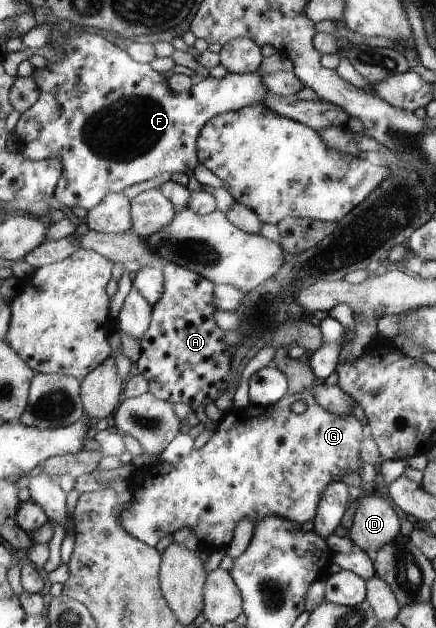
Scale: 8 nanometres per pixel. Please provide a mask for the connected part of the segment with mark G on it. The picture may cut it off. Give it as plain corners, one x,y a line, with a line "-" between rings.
313,389
304,390
300,393
287,393
279,402
274,405
266,407
258,407
250,404
247,407
234,406
231,410
224,410
223,416
218,421
218,425
212,432
212,436
203,447
198,450
193,449
190,454
174,463
167,461
159,461
150,467
136,468
133,476
127,478
128,482
132,484
128,486
132,491
132,506
125,508
120,512
120,525
124,527
129,534
133,535
137,540
155,546
163,536
167,534
177,533
181,529
192,530
199,539
199,549
206,549
213,552
214,550
221,550
229,544
229,540
233,538
233,530
237,526
237,522
241,518
251,518
255,523
258,523
260,518
265,518
267,515
283,515
285,518
291,519
293,522
303,524
307,520
313,520
316,516
316,510
319,508
321,493
330,485
330,482
341,481
341,477
351,471
357,471
361,465
360,446
365,436
364,427
353,413
337,414
328,411
322,407
316,400
313,394

